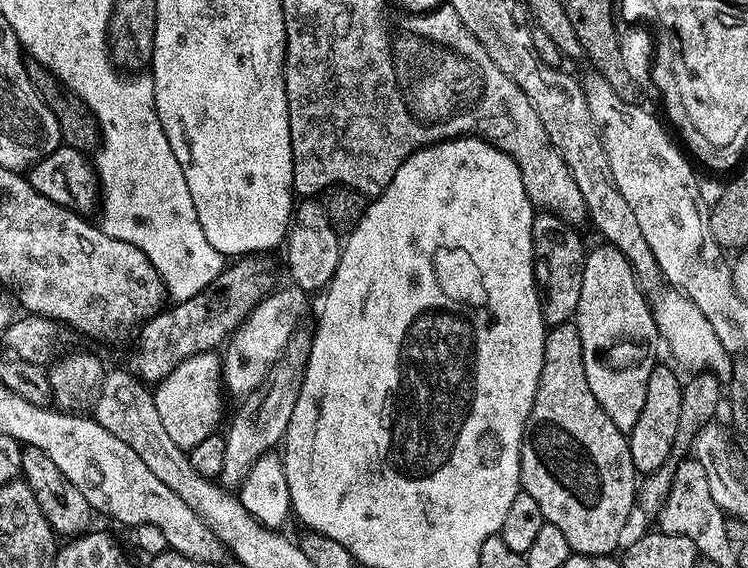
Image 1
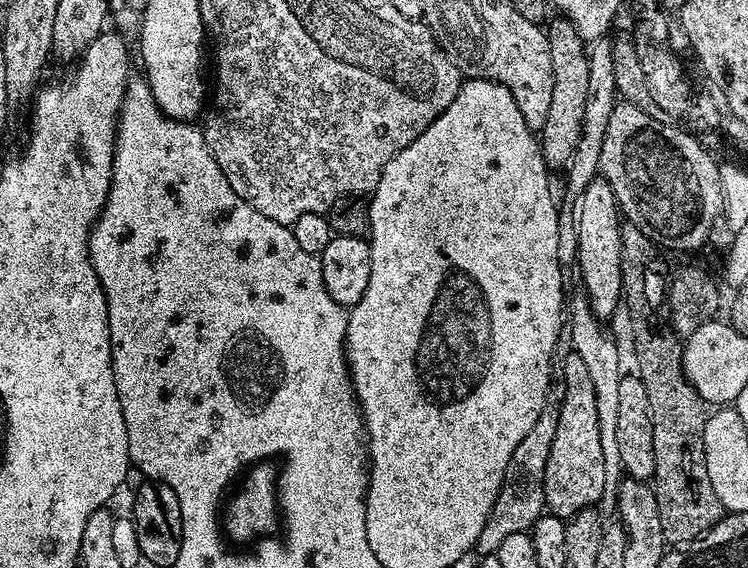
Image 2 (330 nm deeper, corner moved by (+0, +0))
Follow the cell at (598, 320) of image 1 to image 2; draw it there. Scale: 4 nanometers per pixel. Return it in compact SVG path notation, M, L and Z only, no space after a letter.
M597 178L589 182L578 196L580 213L576 219L578 230L578 250L576 259L578 269L584 275L582 291L588 297L590 306L599 320L607 321L608 316L616 312L616 307L621 307L624 294L624 279L622 278L622 213L620 202L617 200L610 182Z

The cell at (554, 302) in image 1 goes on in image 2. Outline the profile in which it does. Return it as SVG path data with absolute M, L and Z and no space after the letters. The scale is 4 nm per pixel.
M567 18L553 19L547 25L548 45L554 66L554 98L550 100L550 111L546 122L538 130L540 152L549 169L567 169L582 134L582 122L586 114L586 94L590 94L590 62L588 48L575 25Z

